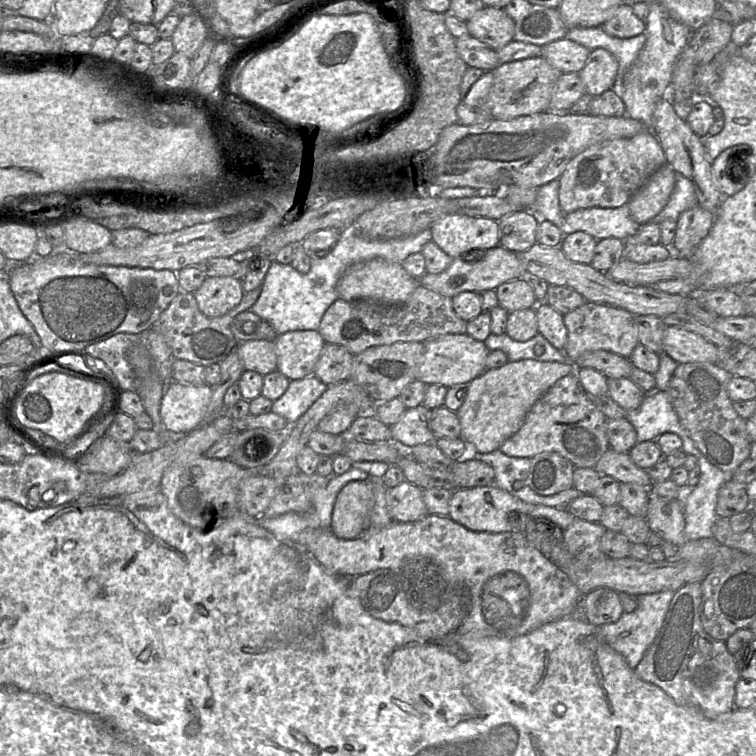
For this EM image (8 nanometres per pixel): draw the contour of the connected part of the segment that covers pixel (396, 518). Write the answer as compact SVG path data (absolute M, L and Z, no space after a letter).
M406 480L387 491L386 501L393 522L411 523L429 514L423 489Z

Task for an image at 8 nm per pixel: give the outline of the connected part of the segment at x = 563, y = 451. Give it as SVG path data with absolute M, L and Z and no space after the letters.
M576 373L555 382L529 409L521 428L499 447L510 457L534 456L555 452L568 459L575 468L595 469L602 455L609 450L605 432L607 418L589 399Z

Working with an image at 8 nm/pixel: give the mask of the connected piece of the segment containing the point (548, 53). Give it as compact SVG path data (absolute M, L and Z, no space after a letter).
M568 38L551 42L541 48L541 56L561 73L579 73L585 66L591 52Z

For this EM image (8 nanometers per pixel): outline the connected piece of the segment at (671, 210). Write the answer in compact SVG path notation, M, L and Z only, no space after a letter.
M676 174L674 189L667 204L650 222L660 223L667 219L677 220L679 215L697 204L693 183L681 174Z

